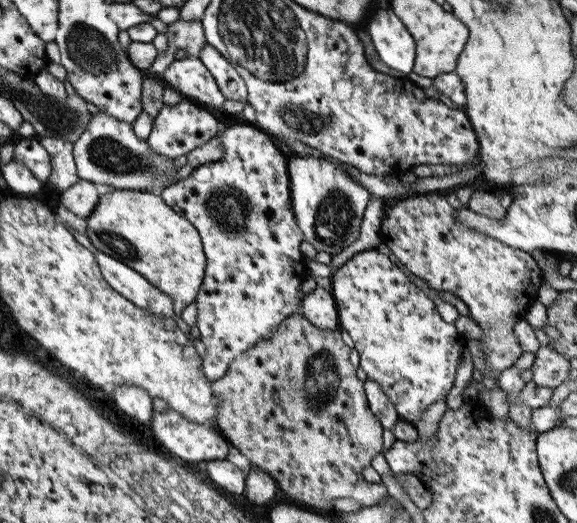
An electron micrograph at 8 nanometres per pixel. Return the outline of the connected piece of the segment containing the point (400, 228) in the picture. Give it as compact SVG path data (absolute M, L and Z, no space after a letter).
M427 192L397 201L382 218L383 240L391 252L402 262L409 272L423 279L431 289L450 292L467 305L468 316L483 330L483 350L486 365L492 376L498 376L515 365L522 354L521 346L514 334L514 322L524 315L537 300L539 288L544 284L542 271L530 253L507 246L504 242L491 238L475 229L468 229L458 219L456 209L451 207L444 193Z

